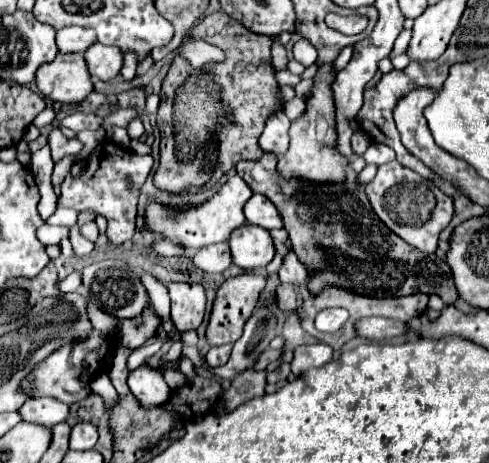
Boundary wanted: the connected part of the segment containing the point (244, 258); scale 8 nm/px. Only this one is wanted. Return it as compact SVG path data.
M248 223L232 231L230 251L232 251L232 263L246 271L266 267L274 257L274 245L270 233L258 225Z

